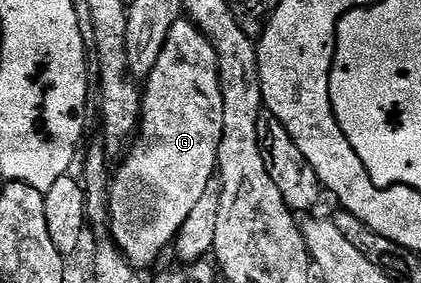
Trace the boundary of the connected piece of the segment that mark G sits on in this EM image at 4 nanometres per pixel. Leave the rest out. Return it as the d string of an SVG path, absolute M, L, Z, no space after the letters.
M188 17L177 19L175 25L171 27L171 33L167 35L167 41L163 45L163 53L159 53L159 61L155 61L155 69L151 69L151 73L144 80L141 97L141 126L135 136L135 142L128 148L127 154L124 156L126 159L122 161L121 168L118 171L116 168L115 174L112 176L112 183L109 184L109 225L117 244L119 244L123 254L131 264L140 265L139 263L155 262L160 257L161 250L168 243L170 246L176 240L178 231L191 214L191 209L194 209L195 205L201 200L202 194L206 192L206 186L210 183L213 175L218 174L217 158L219 157L219 145L223 137L223 121L223 89L221 88L221 74L217 68L215 49L209 38L192 20Z

